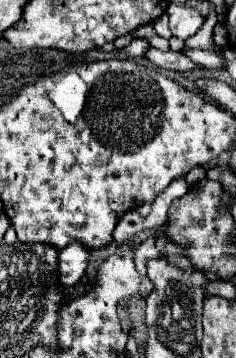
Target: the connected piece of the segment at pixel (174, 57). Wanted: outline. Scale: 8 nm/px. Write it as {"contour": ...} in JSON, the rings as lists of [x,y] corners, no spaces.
{"contour":[[[148,49],[148,53],[144,55],[148,61],[152,61],[154,65],[158,65],[160,69],[166,71],[182,71],[182,73],[192,73],[192,71],[200,71],[202,67],[192,63],[184,53],[174,53],[174,51],[158,51],[158,49]]]}

